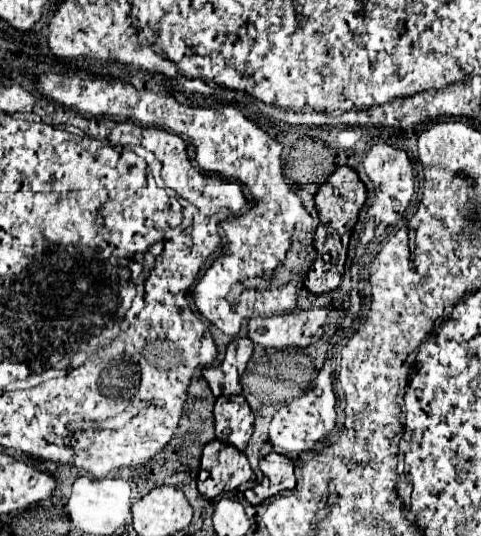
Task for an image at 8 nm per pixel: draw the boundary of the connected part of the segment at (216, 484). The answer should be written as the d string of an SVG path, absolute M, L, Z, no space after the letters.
M213 439L203 447L197 489L205 499L215 499L221 493L233 491L237 485L253 477L243 451L227 441Z

